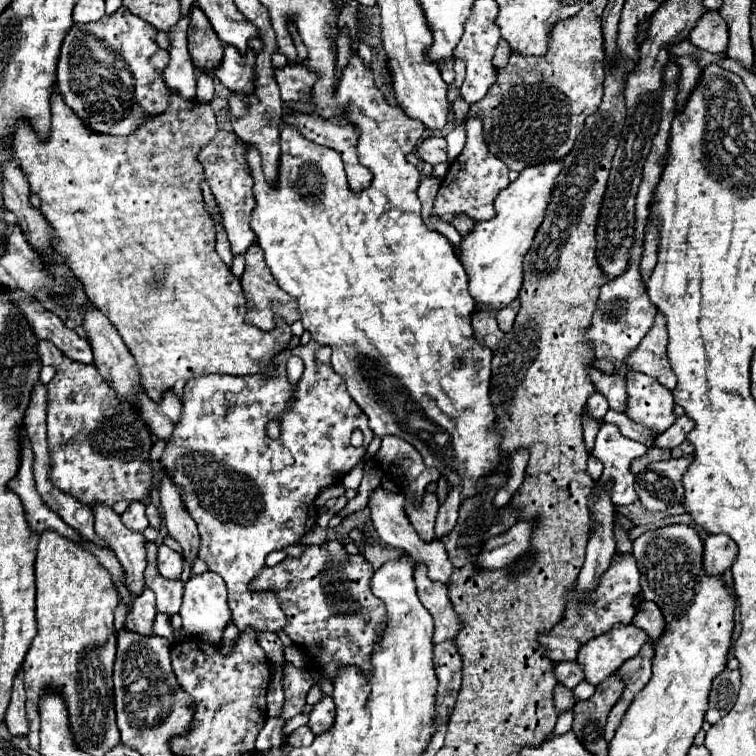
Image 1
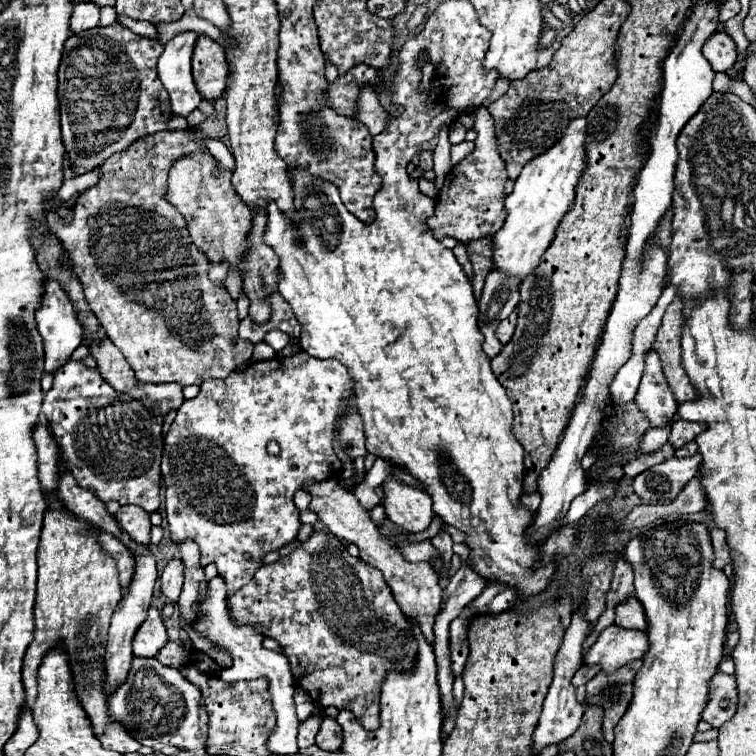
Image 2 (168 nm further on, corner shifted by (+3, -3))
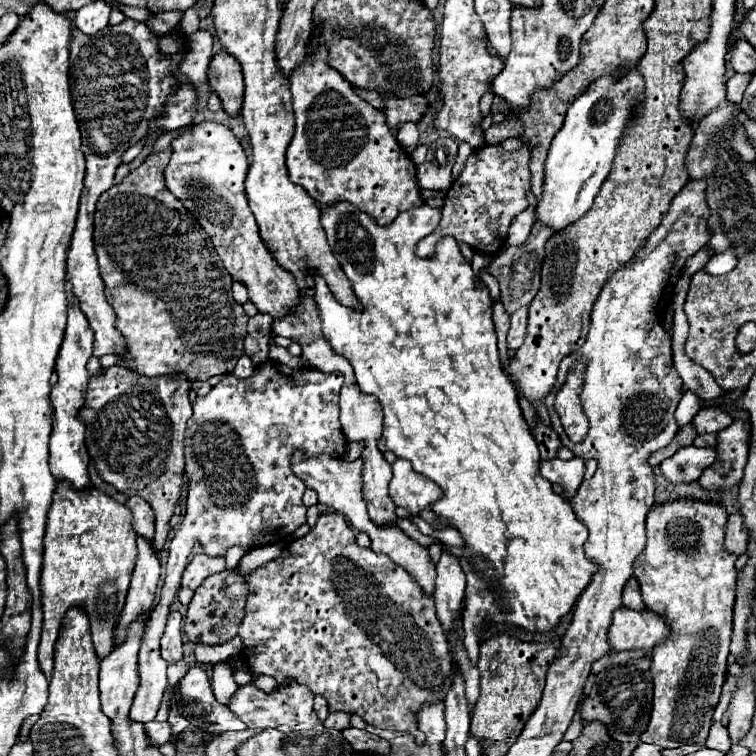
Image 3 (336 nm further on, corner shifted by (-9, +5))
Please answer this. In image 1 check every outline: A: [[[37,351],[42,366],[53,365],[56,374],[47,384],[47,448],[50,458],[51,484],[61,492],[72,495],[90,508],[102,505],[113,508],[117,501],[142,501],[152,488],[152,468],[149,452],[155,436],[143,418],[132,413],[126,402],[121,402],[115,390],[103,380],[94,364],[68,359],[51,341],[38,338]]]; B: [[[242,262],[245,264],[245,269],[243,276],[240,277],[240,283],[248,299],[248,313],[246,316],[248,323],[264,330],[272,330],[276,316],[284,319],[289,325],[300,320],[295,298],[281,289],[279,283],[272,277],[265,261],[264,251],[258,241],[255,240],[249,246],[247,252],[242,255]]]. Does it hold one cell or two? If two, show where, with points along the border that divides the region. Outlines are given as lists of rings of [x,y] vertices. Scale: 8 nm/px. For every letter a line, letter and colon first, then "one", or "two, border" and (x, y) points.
A: one
B: one

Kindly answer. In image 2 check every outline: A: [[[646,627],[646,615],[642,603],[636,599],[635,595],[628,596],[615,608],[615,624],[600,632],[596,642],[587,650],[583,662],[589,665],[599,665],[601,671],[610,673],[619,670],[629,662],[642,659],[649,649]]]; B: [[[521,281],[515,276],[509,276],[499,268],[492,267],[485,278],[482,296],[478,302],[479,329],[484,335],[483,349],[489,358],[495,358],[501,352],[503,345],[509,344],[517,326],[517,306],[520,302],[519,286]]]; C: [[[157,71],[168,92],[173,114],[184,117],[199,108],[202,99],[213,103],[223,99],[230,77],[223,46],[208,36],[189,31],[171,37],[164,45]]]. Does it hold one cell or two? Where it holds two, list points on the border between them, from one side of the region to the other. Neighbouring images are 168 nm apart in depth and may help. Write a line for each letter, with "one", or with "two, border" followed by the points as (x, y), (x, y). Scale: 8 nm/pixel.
A: two, border (615, 624), (621, 627), (644, 631)
B: two, border (515, 310), (495, 328), (494, 335), (503, 344)
C: two, border (199, 35), (191, 55), (190, 65), (196, 89), (203, 98)

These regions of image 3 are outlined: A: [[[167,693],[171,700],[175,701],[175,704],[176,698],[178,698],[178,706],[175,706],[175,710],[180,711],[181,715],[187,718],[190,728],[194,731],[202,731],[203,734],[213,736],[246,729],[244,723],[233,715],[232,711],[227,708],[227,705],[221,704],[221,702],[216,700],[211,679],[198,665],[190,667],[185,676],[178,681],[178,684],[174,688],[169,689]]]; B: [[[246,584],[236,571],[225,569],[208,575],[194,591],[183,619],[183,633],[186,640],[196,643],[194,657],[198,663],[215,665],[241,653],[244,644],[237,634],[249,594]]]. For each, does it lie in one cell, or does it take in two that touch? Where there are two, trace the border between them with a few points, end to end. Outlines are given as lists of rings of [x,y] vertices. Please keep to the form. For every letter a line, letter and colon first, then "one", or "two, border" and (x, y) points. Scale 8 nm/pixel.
A: one
B: two, border (236, 635), (221, 643), (211, 644), (202, 641), (196, 643)

